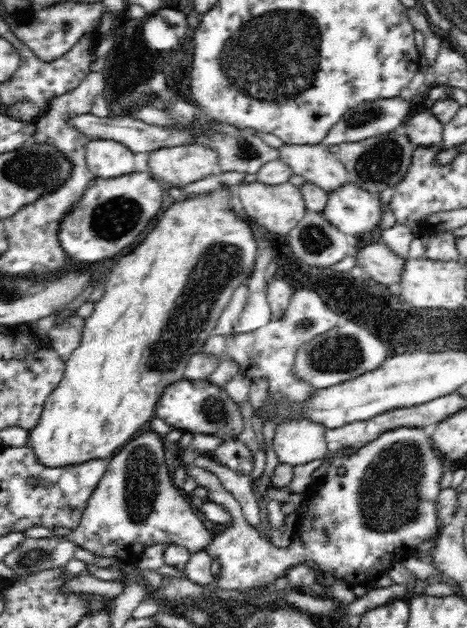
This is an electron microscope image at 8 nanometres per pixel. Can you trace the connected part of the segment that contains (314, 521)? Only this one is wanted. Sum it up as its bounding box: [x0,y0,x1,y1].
[180,426,445,591]

